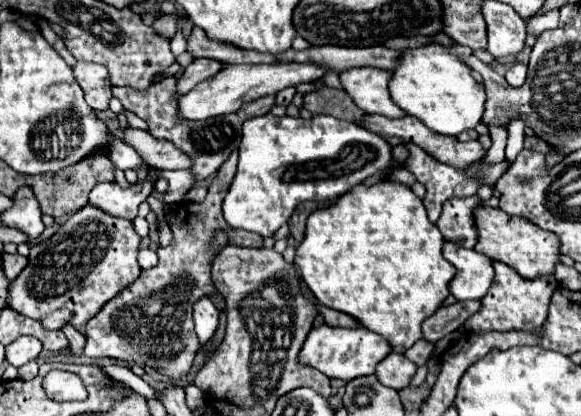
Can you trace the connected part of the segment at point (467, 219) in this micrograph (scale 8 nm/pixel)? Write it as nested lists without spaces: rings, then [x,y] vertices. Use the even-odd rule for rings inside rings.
[[[477,195],[453,197],[443,205],[443,213],[441,213],[441,219],[437,221],[437,227],[445,237],[445,241],[467,249],[471,249],[477,243],[473,211],[479,205],[481,205],[481,199]]]

